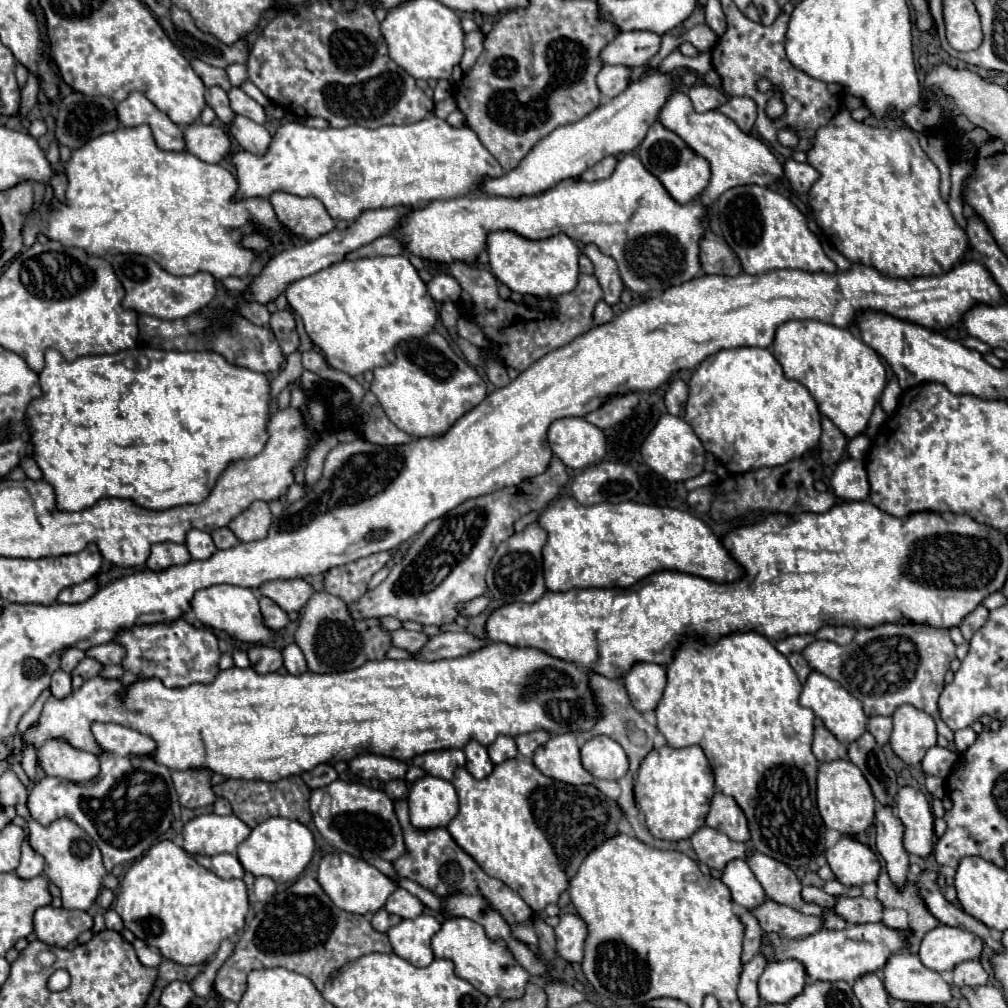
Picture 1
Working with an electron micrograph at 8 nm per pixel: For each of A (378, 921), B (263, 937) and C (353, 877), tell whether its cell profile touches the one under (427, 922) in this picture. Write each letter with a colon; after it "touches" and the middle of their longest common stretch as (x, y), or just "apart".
A: touches (393, 925)
B: touches (389, 942)
C: apart

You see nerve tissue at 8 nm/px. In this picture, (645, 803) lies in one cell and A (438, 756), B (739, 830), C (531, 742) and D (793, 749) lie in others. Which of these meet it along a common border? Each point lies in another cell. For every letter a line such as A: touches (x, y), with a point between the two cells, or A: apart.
A: apart
B: touches (709, 808)
C: apart
D: touches (705, 757)

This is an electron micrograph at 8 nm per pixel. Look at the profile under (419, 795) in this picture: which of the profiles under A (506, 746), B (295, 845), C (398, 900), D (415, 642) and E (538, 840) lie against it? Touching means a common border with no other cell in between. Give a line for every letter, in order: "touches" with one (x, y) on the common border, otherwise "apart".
A: apart
B: apart
C: apart
D: apart
E: touches (457, 799)

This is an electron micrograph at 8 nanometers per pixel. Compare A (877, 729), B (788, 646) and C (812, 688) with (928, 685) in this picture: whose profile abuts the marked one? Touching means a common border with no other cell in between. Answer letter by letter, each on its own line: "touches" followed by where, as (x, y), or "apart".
A: touches (880, 715)
B: touches (808, 645)
C: touches (844, 688)

